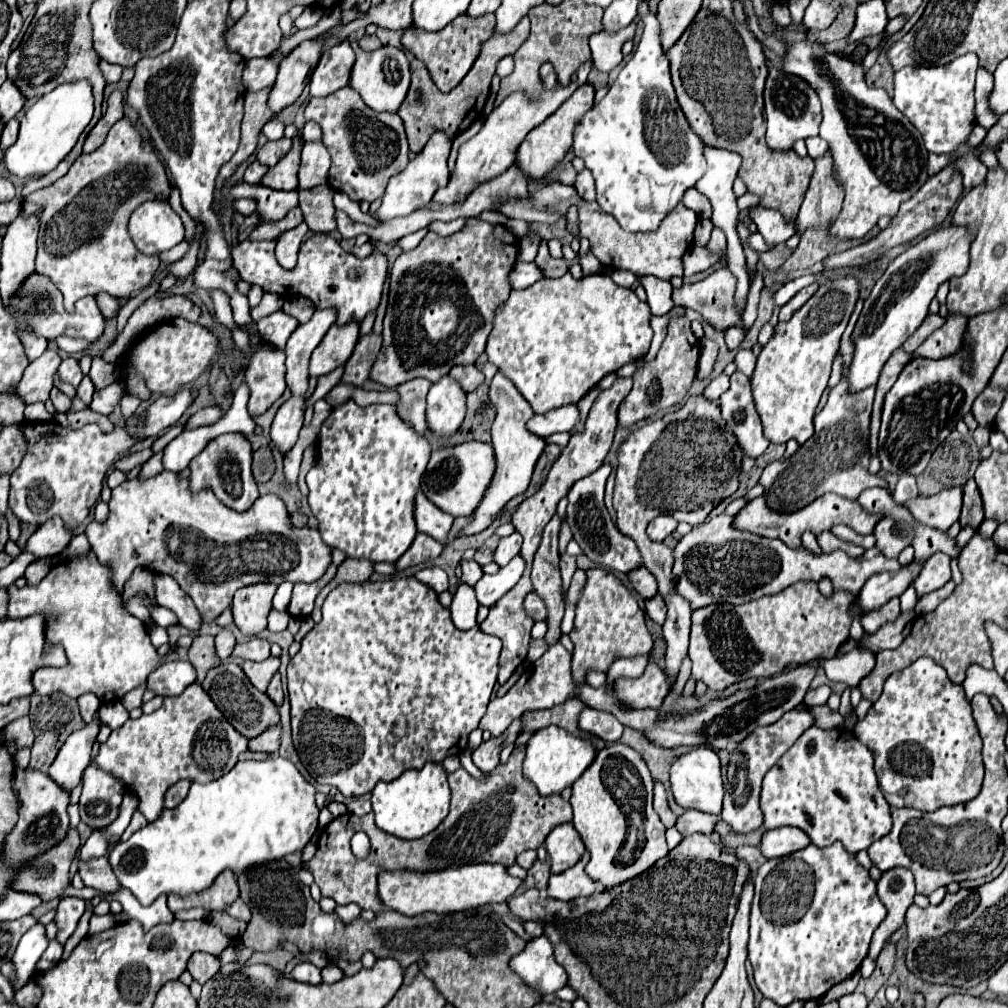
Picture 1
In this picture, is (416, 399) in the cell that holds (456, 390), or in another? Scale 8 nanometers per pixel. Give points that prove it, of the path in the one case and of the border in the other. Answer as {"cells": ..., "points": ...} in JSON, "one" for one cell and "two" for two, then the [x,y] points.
{"cells":"two","points":[[431,384],[429,393],[427,394],[426,419],[428,425],[430,426],[432,439]]}

